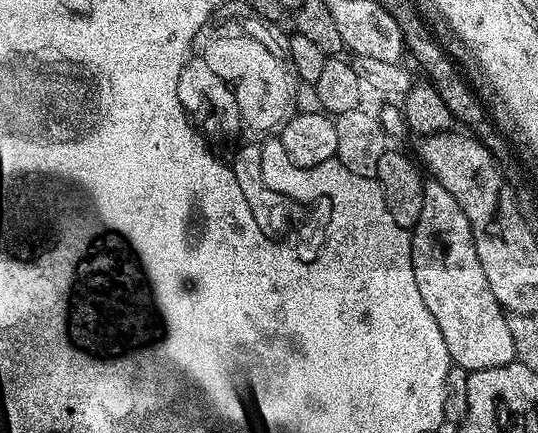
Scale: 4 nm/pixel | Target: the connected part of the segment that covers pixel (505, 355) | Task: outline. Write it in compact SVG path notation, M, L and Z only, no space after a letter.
M427 179L422 189L424 210L420 210L420 218L410 237L412 266L416 274L416 286L420 286L420 290L427 297L446 296L444 331L451 361L457 367L466 369L467 373L515 363L512 330L508 330L508 316L500 302L496 302L496 294L492 294L492 286L488 286L488 278L484 278L484 266L480 266L480 258L476 258L474 231L468 222L468 214L460 210L460 202L456 202L456 198L452 198L452 194L448 194L448 190L440 186L440 182Z

